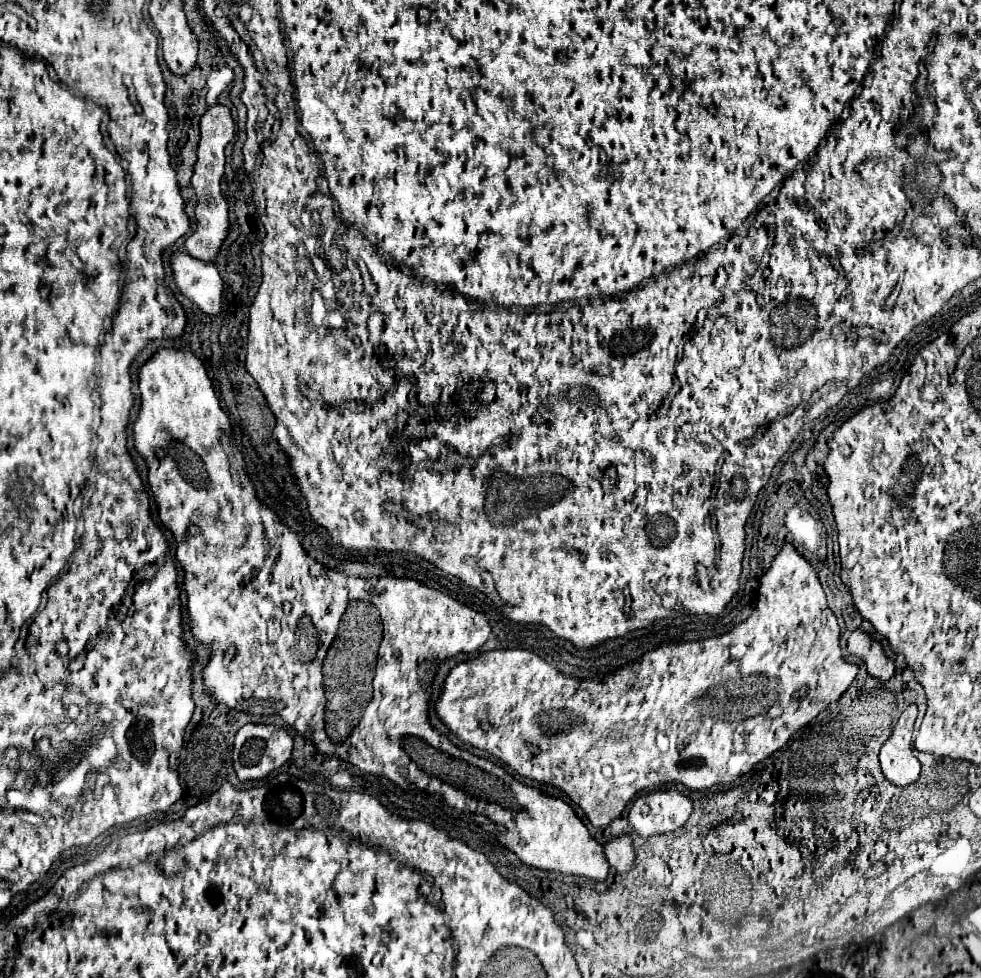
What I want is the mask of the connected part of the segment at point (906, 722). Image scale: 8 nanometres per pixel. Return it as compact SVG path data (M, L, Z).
M910 704L902 712L892 736L884 742L880 750L882 772L894 786L908 786L920 776L920 762L912 754L912 732L916 712L916 704Z

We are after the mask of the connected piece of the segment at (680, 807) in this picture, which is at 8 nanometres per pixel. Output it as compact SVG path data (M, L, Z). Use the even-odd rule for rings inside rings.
M658 790L636 798L628 818L632 830L644 838L668 834L686 824L692 814L692 804L678 790Z

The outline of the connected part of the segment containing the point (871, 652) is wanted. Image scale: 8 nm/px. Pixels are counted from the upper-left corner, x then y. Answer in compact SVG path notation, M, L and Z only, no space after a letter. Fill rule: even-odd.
M854 630L850 634L848 652L862 658L868 668L868 674L880 682L886 682L896 670L894 662L886 656L882 644L878 644L870 634L866 634L862 630Z

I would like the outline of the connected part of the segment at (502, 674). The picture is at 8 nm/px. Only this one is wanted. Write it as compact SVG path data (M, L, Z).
M784 546L782 552L774 558L770 570L762 578L762 588L760 588L756 610L740 626L736 626L734 630L730 630L728 634L718 636L718 638L662 644L656 650L650 650L638 662L628 664L626 668L620 668L620 670L616 670L618 674L612 672L612 674L606 674L600 678L580 680L580 678L572 678L572 676L558 672L548 662L544 664L544 670L540 670L540 656L530 652L530 650L490 650L490 652L484 652L484 654L468 660L468 662L460 662L456 668L450 670L450 674L444 682L442 698L438 700L436 710L438 710L438 716L448 724L448 728L458 738L462 738L466 744L480 748L480 750L488 752L490 756L506 762L520 776L526 776L526 778L532 778L532 780L538 780L538 782L544 782L544 784L550 784L550 786L564 790L570 796L570 800L576 802L584 810L586 818L594 826L604 828L614 818L618 818L622 814L626 804L638 792L650 790L654 786L682 782L690 790L702 790L702 788L710 788L714 784L736 782L740 778L740 774L750 772L758 762L762 762L764 758L768 758L770 754L780 750L796 730L806 726L830 702L836 702L848 690L848 686L852 684L852 680L858 674L858 666L850 664L842 658L840 626L838 626L834 612L828 608L826 594L818 582L814 568L792 546Z

